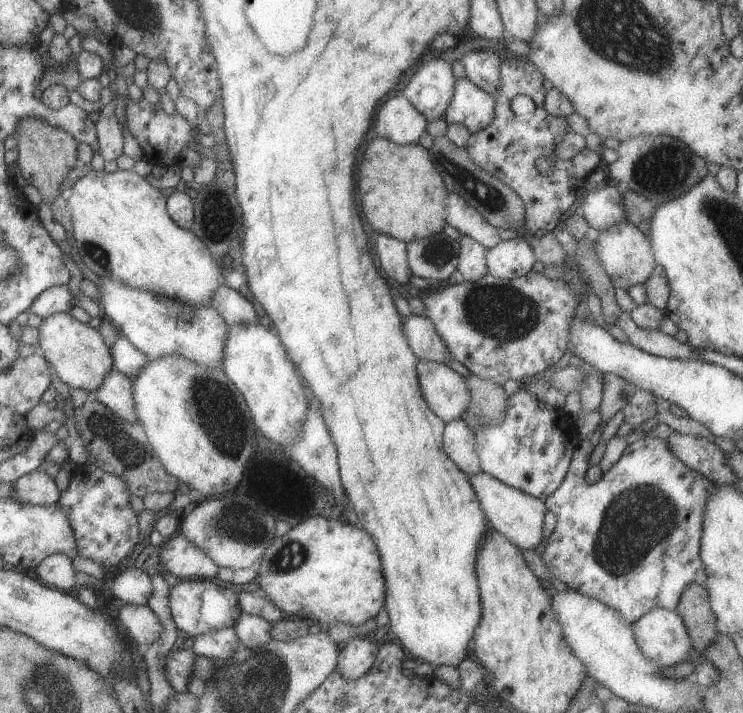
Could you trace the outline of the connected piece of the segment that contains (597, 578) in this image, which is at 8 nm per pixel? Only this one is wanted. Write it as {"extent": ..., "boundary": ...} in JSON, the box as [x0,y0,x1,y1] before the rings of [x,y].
{"extent":[541,436,714,626],"boundary":[[[644,436],[639,440],[631,442],[625,446],[619,459],[612,464],[612,466],[605,473],[601,475],[598,482],[587,484],[581,478],[575,480],[571,486],[565,486],[565,478],[557,487],[557,490],[550,494],[545,500],[544,504],[546,510],[555,514],[556,522],[555,528],[549,534],[549,537],[544,539],[543,554],[541,560],[547,567],[547,570],[553,574],[553,577],[559,579],[563,584],[566,584],[569,589],[579,592],[599,600],[601,604],[613,608],[619,618],[627,624],[632,626],[635,620],[639,620],[643,614],[647,614],[653,608],[664,608],[665,610],[676,610],[681,592],[687,584],[698,584],[705,587],[705,568],[703,562],[699,558],[699,542],[701,542],[701,524],[703,524],[703,506],[707,502],[709,492],[713,492],[714,484],[707,480],[700,472],[687,468],[679,458],[675,458],[669,448],[667,448],[667,440],[665,438]]]}

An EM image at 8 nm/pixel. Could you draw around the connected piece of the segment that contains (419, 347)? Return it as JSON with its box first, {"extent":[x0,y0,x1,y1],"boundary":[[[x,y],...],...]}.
{"extent":[401,313,451,364],"boundary":[[[413,313],[407,318],[401,317],[401,328],[403,328],[401,332],[403,332],[411,352],[417,359],[437,362],[437,364],[449,364],[451,354],[449,354],[445,342],[441,340],[441,336],[437,334],[431,320]]]}

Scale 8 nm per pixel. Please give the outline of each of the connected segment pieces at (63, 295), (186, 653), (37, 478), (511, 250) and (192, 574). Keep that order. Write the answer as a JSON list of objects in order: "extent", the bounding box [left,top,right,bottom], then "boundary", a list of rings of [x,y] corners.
[{"extent":[28,285,74,319],"boundary":[[[66,285],[46,288],[30,303],[28,311],[44,319],[57,313],[68,313],[74,306],[73,294]]]},{"extent":[162,646,195,692],"boundary":[[[175,646],[165,656],[162,662],[163,674],[174,691],[187,692],[187,680],[189,680],[193,662],[195,662],[195,654],[192,649],[184,650]]]},{"extent":[9,468,61,506],"boundary":[[[41,468],[25,473],[11,483],[13,494],[9,499],[33,506],[56,504],[61,497],[61,491],[53,480]]]},{"extent":[485,238,535,280],"boundary":[[[523,238],[497,242],[485,252],[485,264],[491,276],[513,280],[531,271],[535,254]]]},{"extent":[158,535,219,579],"boundary":[[[183,535],[164,539],[158,547],[158,567],[179,579],[215,578],[219,567]]]}]

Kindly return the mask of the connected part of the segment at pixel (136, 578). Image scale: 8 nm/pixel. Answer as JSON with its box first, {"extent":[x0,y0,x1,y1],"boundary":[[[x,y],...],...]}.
{"extent":[111,567,151,606],"boundary":[[[136,567],[120,568],[111,580],[111,590],[115,601],[121,600],[123,603],[145,606],[151,596],[151,578],[147,573]]]}

